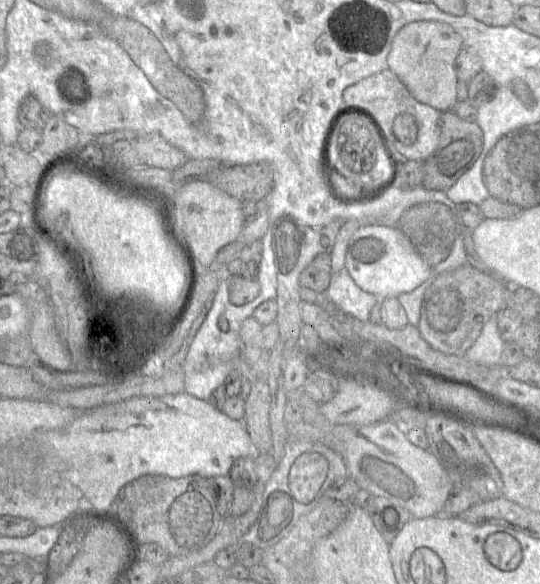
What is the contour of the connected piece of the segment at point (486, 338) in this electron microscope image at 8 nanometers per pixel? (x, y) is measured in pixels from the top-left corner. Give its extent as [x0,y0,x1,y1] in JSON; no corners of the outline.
[465,314,504,366]

